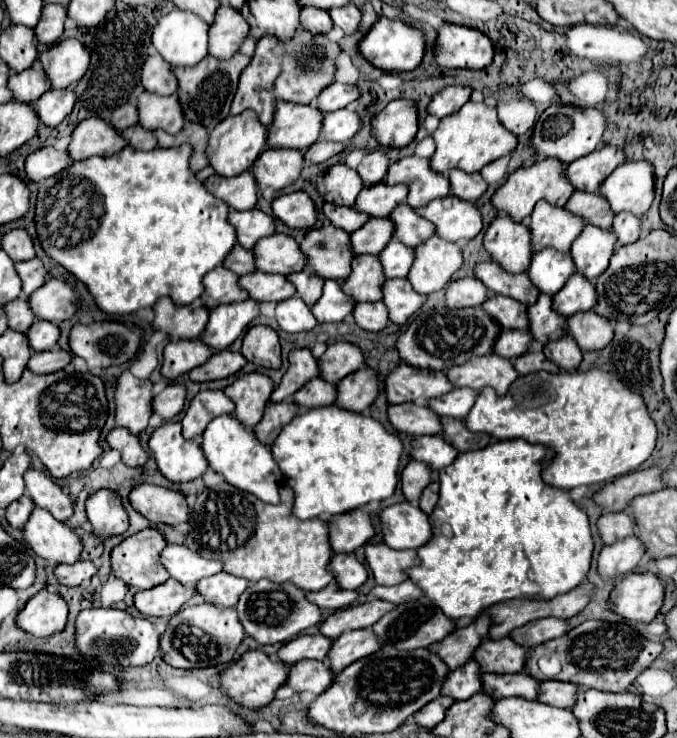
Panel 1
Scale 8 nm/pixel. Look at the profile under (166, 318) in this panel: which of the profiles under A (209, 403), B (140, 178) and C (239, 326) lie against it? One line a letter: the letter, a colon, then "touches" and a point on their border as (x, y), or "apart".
A: apart
B: touches (173, 302)
C: touches (205, 324)

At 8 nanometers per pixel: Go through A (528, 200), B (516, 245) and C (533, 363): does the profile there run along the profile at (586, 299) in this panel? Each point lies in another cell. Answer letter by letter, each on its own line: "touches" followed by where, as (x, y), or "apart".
A: apart
B: apart
C: apart

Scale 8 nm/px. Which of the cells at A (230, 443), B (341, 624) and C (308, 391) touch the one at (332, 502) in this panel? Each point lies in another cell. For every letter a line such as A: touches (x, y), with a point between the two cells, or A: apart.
A: touches (277, 464)
B: apart
C: touches (316, 407)

